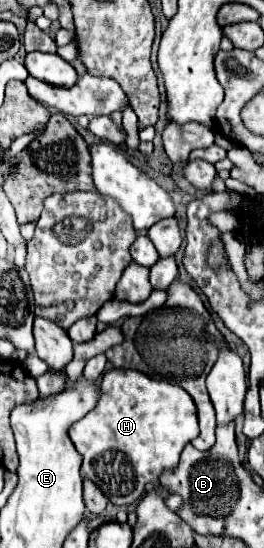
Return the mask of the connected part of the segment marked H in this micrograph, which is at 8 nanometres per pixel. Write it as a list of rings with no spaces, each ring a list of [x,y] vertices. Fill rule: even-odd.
[[[131,369],[107,371],[101,379],[101,399],[97,407],[89,411],[83,419],[73,423],[69,429],[69,437],[73,445],[83,455],[83,465],[81,465],[83,477],[89,477],[95,485],[99,485],[99,489],[115,505],[137,503],[145,493],[145,485],[157,481],[163,469],[175,467],[181,449],[197,435],[199,435],[197,409],[189,393],[173,383],[155,381]]]

